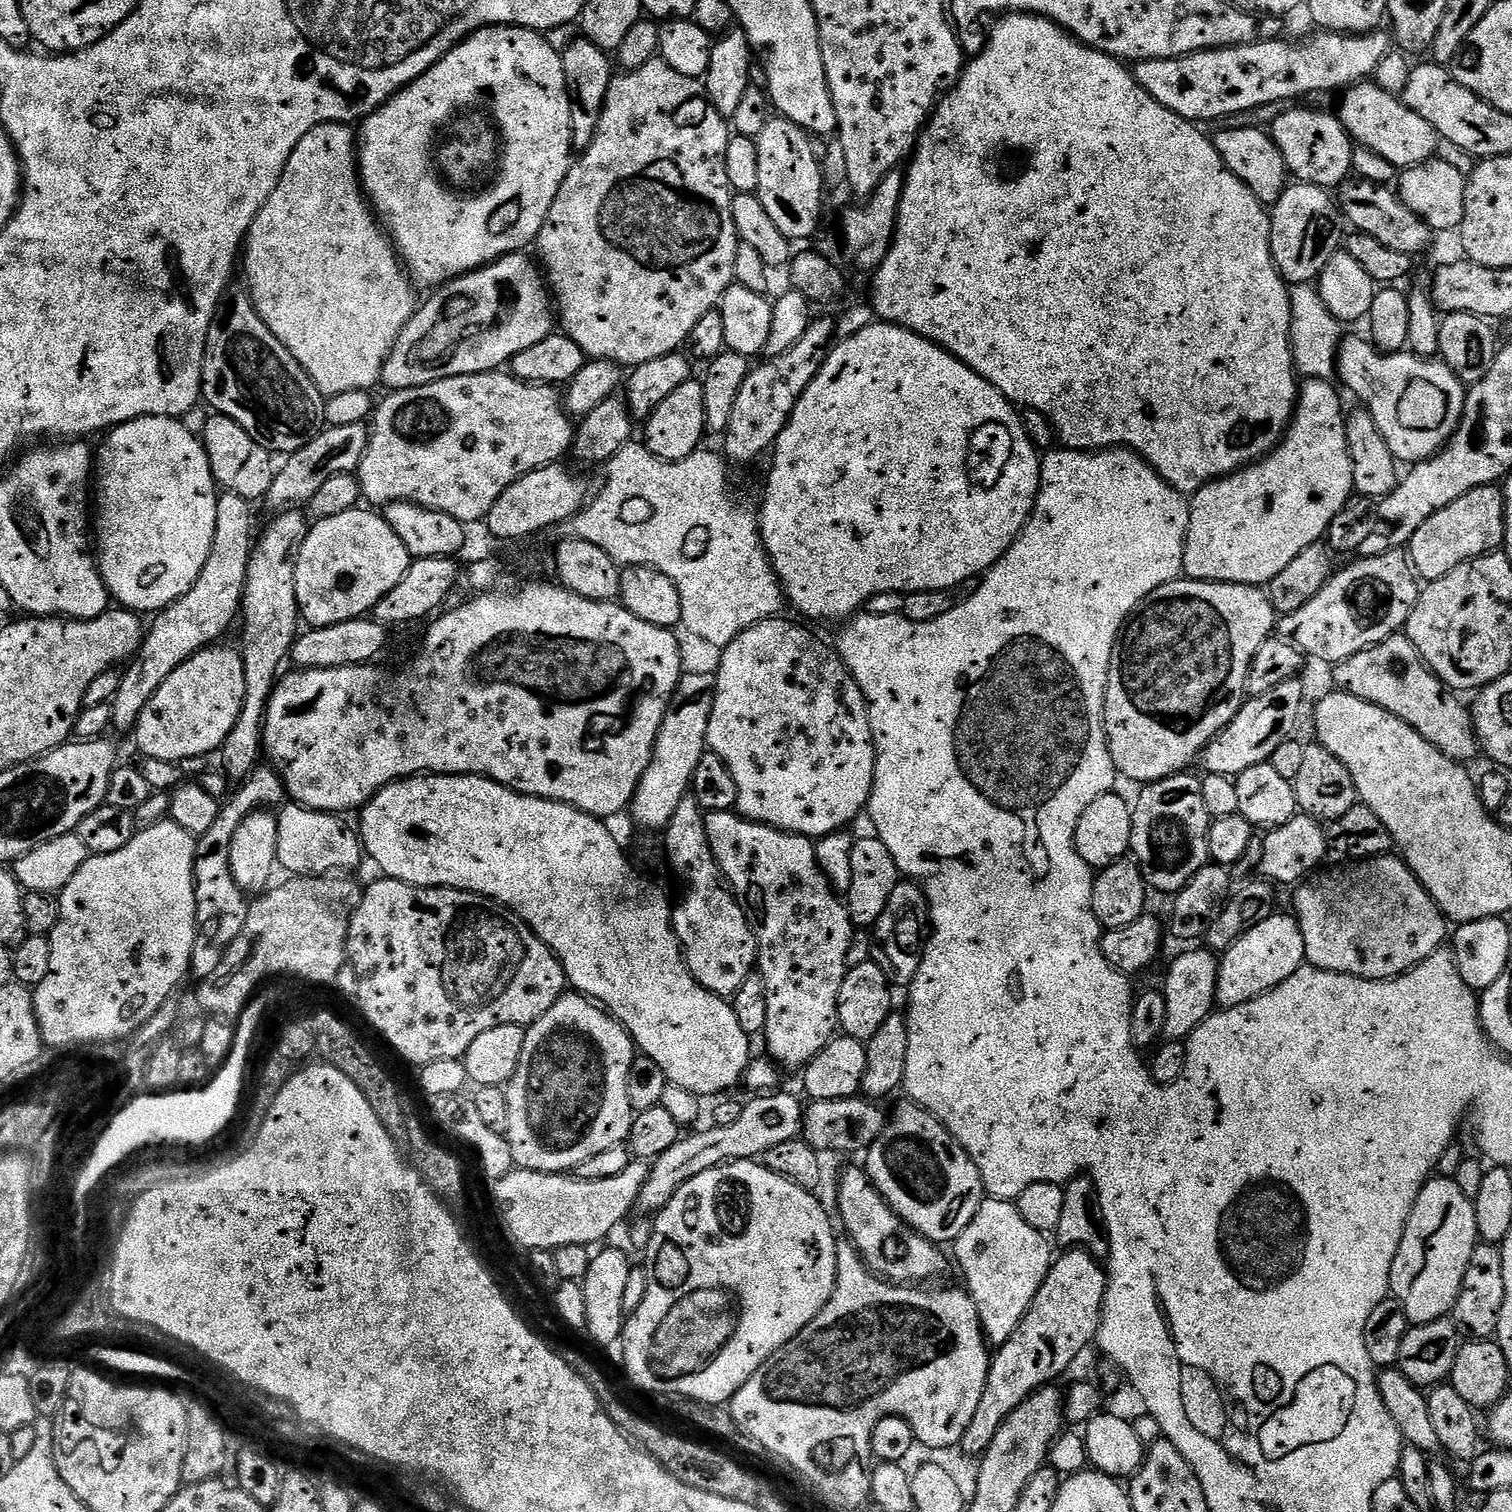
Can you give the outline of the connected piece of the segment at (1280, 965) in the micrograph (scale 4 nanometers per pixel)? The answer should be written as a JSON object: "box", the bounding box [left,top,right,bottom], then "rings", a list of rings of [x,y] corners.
{"box":[1215,914,1305,1009],"rings":[[[1273,914],[1258,922],[1258,926],[1246,930],[1246,934],[1242,934],[1242,938],[1238,938],[1219,957],[1215,1003],[1221,1009],[1242,1006],[1272,988],[1277,988],[1282,982],[1286,982],[1286,978],[1305,967],[1302,930],[1295,915],[1287,915]]]}

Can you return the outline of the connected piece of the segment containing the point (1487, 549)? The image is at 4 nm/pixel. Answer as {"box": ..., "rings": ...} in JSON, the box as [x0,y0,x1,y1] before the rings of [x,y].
{"box":[1406,484,1504,582],"rings":[[[1487,484],[1481,488],[1470,490],[1462,494],[1450,506],[1438,510],[1418,530],[1412,535],[1411,540],[1406,545],[1406,555],[1419,579],[1424,582],[1431,582],[1450,574],[1450,570],[1457,568],[1459,564],[1464,564],[1468,560],[1477,560],[1479,556],[1487,556],[1490,552],[1495,552],[1504,542],[1504,493],[1499,487]]]}

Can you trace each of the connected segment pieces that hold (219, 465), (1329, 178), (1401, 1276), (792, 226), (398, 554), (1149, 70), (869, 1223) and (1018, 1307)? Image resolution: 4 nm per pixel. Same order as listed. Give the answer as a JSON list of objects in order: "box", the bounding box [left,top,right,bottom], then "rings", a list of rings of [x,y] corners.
[{"box":[202,414,274,502],"rings":[[[219,414],[209,415],[202,433],[202,443],[210,458],[212,477],[225,493],[233,492],[249,502],[263,501],[267,497],[274,475],[273,453],[258,446],[258,442],[254,442],[254,438],[238,426],[238,422]]]},{"box":[1270,106,1354,190],"rings":[[[1292,106],[1289,112],[1284,112],[1280,117],[1277,118],[1276,121],[1273,122],[1272,128],[1270,127],[1270,135],[1272,137],[1272,141],[1278,146],[1278,150],[1282,150],[1282,156],[1284,161],[1286,162],[1286,166],[1288,167],[1289,173],[1299,183],[1301,184],[1313,184],[1314,186],[1318,186],[1319,188],[1326,188],[1329,190],[1339,189],[1340,185],[1345,183],[1353,175],[1352,171],[1352,154],[1354,151],[1354,141],[1351,136],[1349,136],[1348,131],[1344,129],[1342,126],[1342,122],[1340,121],[1339,115],[1333,114],[1332,116],[1328,112],[1315,112],[1312,108],[1296,108],[1300,106]]]},{"box":[1390,1178,1478,1325],"rings":[[[1429,1178],[1412,1207],[1390,1274],[1391,1295],[1402,1306],[1409,1325],[1443,1320],[1460,1293],[1466,1266],[1478,1243],[1476,1206],[1458,1190],[1455,1179]]]},{"box":[754,118,826,240],"rings":[[[770,118],[762,132],[754,137],[758,150],[757,196],[770,214],[770,222],[787,240],[808,240],[816,232],[816,215],[820,212],[820,199],[826,185],[818,152],[812,149],[809,133],[794,122],[783,118]]]},{"box":[294,507,410,628],"rings":[[[363,507],[351,508],[348,512],[317,519],[309,527],[308,537],[301,542],[295,555],[296,573],[294,586],[300,607],[300,615],[305,625],[314,628],[334,626],[338,622],[359,620],[367,617],[375,609],[383,596],[388,596],[398,582],[408,572],[410,557],[402,538],[390,530],[383,515],[376,510],[363,512]]]},{"box":[1134,30,1390,120],"rings":[[[1320,30],[1315,34],[1317,36],[1309,40],[1296,40],[1293,44],[1260,38],[1251,44],[1207,48],[1204,52],[1191,52],[1178,58],[1141,60],[1135,65],[1134,75],[1150,98],[1182,119],[1220,120],[1223,116],[1252,112],[1267,104],[1280,104],[1283,100],[1296,102],[1299,96],[1312,96],[1315,92],[1339,93],[1363,84],[1375,77],[1372,75],[1388,56],[1388,44],[1390,48],[1390,36],[1384,30],[1363,34]]]},{"box":[836,1167,948,1286],"rings":[[[863,1167],[848,1168],[840,1176],[840,1193],[836,1196],[836,1204],[840,1207],[840,1220],[848,1231],[847,1239],[855,1244],[857,1252],[863,1258],[865,1264],[876,1273],[877,1276],[901,1286],[909,1282],[924,1282],[920,1280],[932,1280],[940,1276],[948,1268],[948,1260],[943,1256],[941,1249],[932,1241],[918,1234],[888,1205],[882,1198],[882,1194],[868,1179],[868,1173]]]},{"box":[954,1198,1054,1346],"rings":[[[986,1198],[980,1203],[978,1214],[962,1230],[962,1234],[954,1242],[956,1260],[964,1271],[966,1291],[972,1297],[974,1306],[978,1310],[978,1318],[984,1327],[984,1335],[992,1346],[999,1346],[1008,1341],[1018,1330],[1022,1318],[1028,1313],[1029,1306],[1034,1302],[1042,1282],[1046,1282],[1046,1274],[1054,1263],[1054,1251],[1048,1245],[1049,1237],[1043,1232],[1034,1230],[1026,1218],[1022,1218],[1019,1207],[1010,1200],[994,1200]]]}]

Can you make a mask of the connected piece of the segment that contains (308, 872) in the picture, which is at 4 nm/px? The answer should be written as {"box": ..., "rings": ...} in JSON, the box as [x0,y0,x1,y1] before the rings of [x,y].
{"box":[276,802,362,877],"rings":[[[295,802],[285,803],[276,816],[278,822],[277,865],[281,869],[285,868],[293,877],[351,873],[348,871],[360,864],[362,841],[353,829],[351,832],[340,820],[343,819],[331,812],[315,812],[314,809],[303,808]]]}

